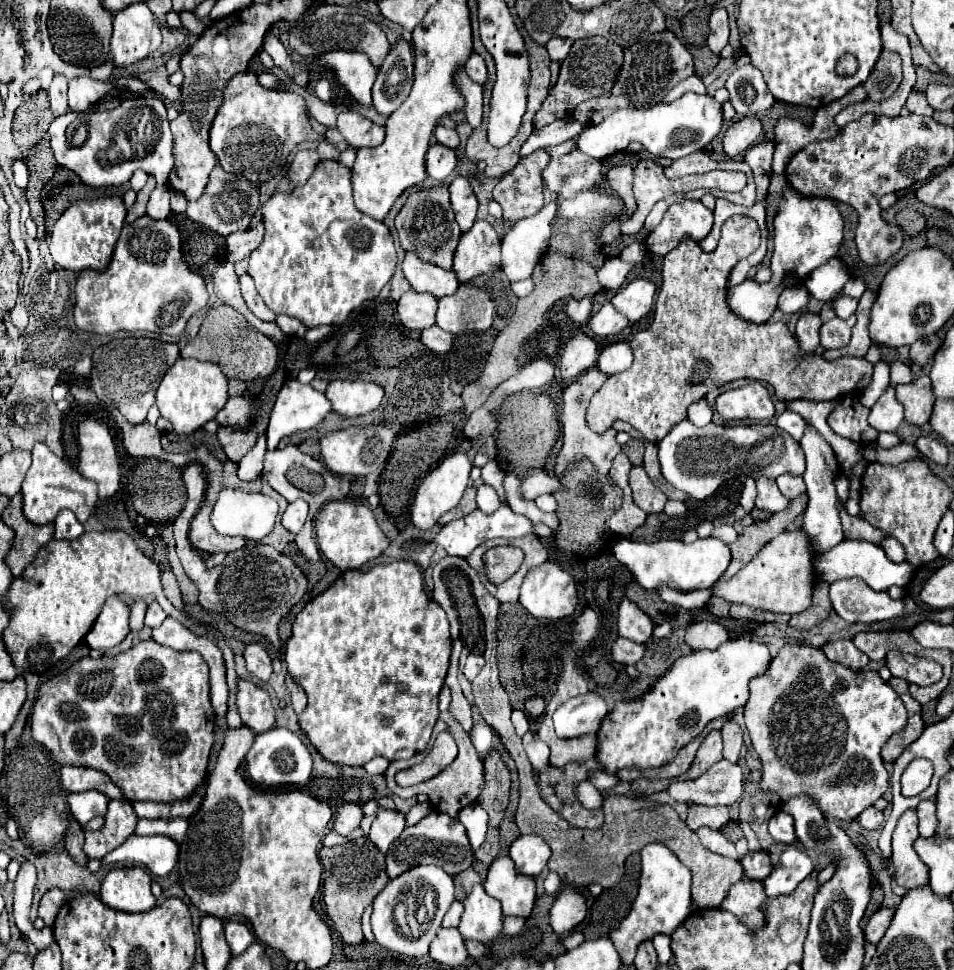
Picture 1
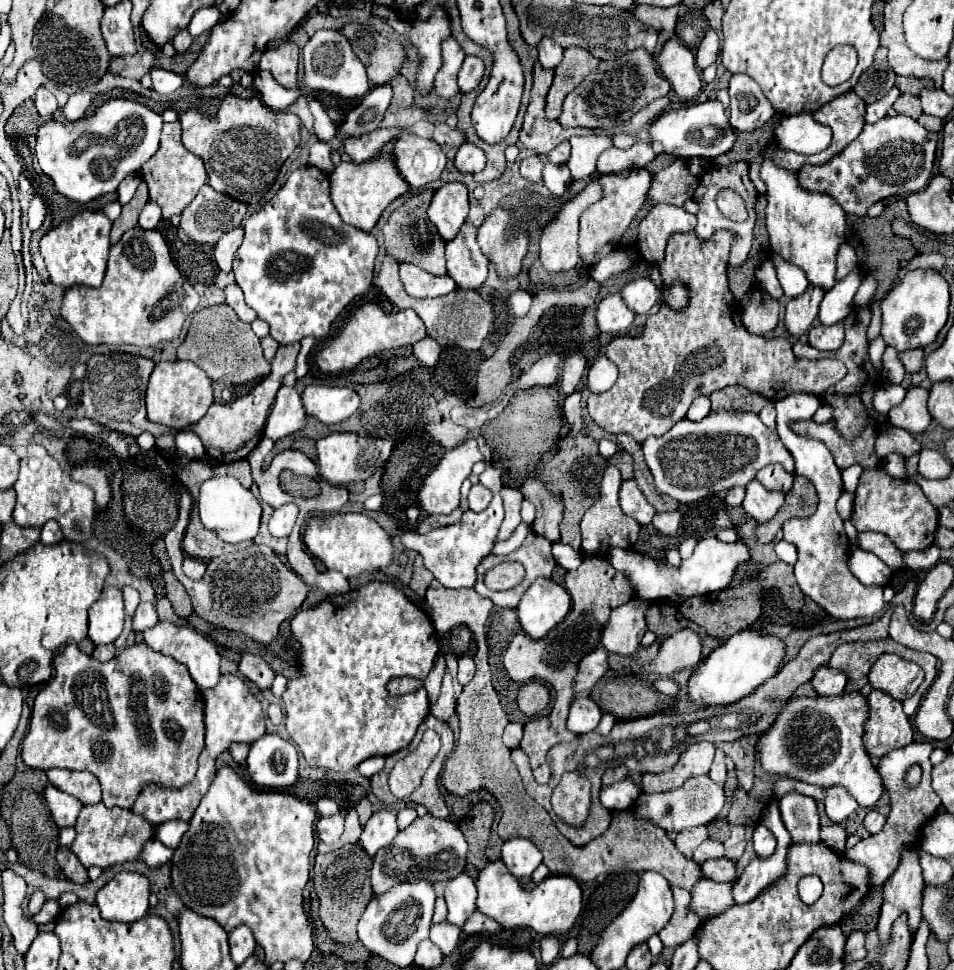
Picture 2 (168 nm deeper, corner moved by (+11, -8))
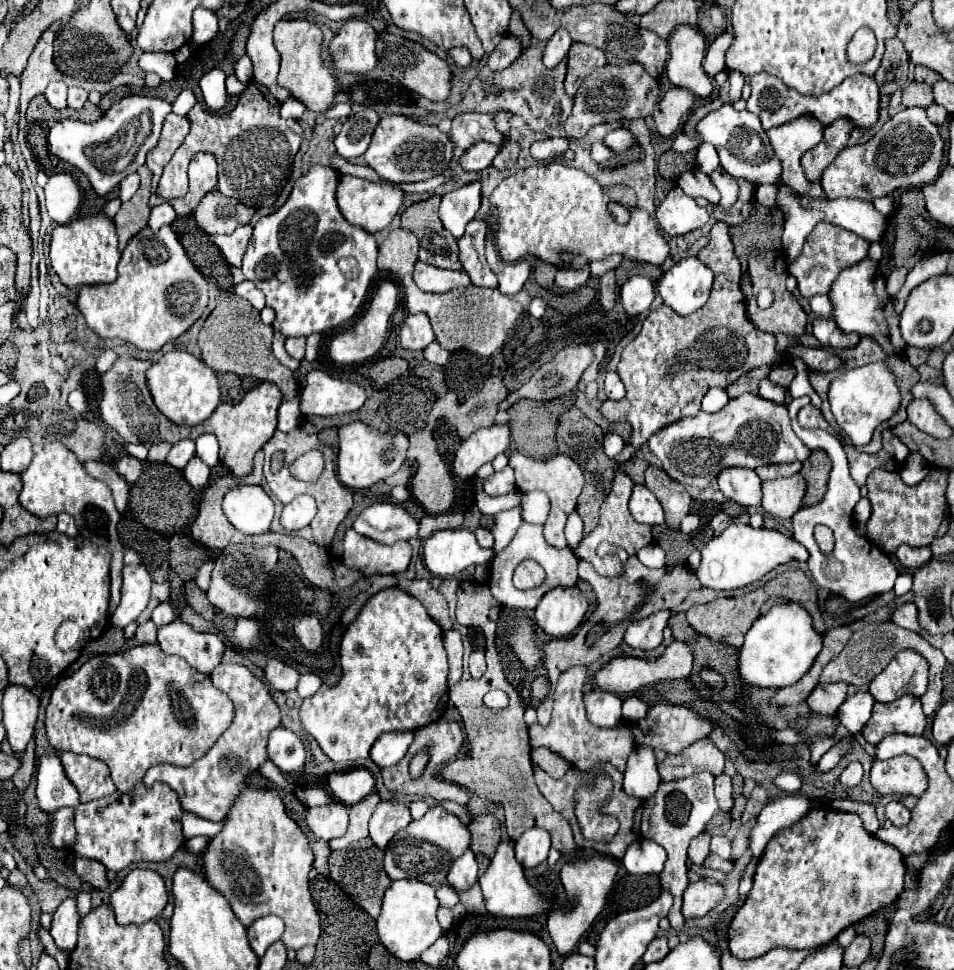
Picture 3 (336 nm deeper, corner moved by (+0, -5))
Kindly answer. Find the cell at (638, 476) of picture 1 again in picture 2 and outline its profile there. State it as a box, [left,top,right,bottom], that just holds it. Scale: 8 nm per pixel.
[620,479,656,525]

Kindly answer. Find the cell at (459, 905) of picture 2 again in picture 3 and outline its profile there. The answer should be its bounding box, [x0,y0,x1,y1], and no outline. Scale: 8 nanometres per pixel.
[447,850,477,892]

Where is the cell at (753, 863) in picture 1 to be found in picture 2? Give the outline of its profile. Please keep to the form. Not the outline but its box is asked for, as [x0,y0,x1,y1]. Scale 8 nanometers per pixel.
[702,857,736,881]

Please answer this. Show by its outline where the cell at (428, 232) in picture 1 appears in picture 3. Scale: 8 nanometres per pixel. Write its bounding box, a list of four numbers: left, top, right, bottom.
[401,196,461,270]

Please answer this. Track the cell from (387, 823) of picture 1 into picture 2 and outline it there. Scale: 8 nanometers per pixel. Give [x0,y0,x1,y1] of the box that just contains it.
[360,811,398,857]

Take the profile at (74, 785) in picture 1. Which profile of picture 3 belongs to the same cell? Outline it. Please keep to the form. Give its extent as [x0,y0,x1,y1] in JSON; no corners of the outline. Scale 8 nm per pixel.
[61,752,115,802]

